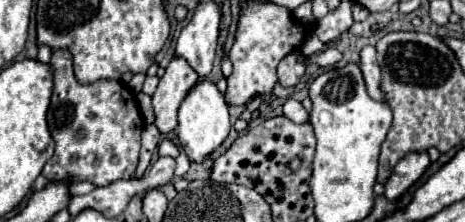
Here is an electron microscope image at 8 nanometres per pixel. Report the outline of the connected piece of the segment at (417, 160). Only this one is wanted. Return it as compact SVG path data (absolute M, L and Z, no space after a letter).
M411 152L405 158L401 158L385 184L385 196L389 200L397 200L411 184L419 180L427 166L429 166L427 152Z

